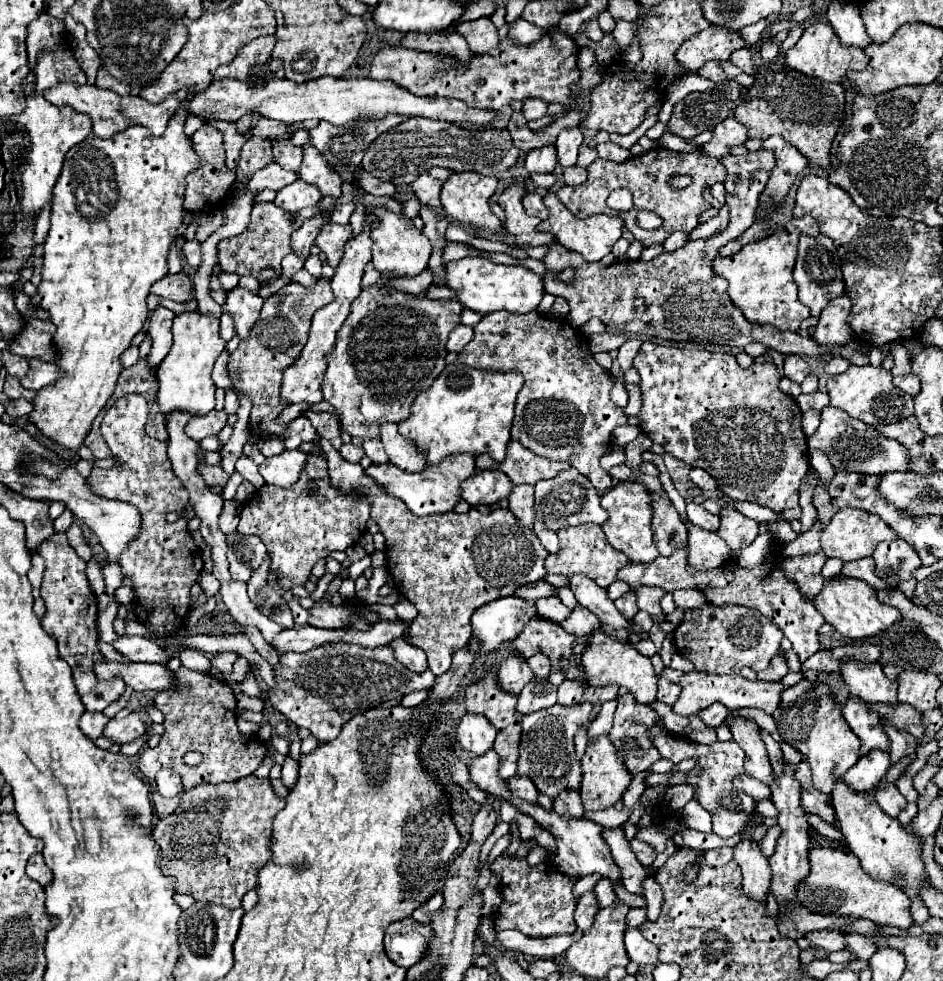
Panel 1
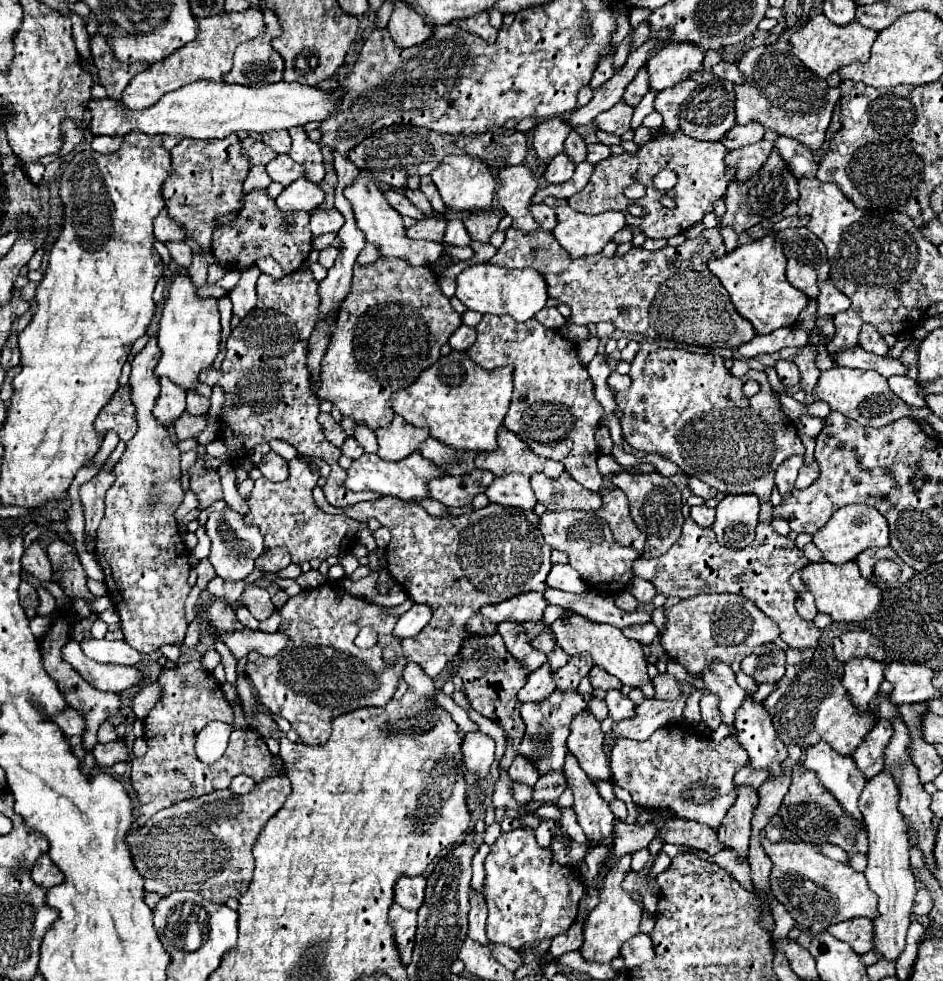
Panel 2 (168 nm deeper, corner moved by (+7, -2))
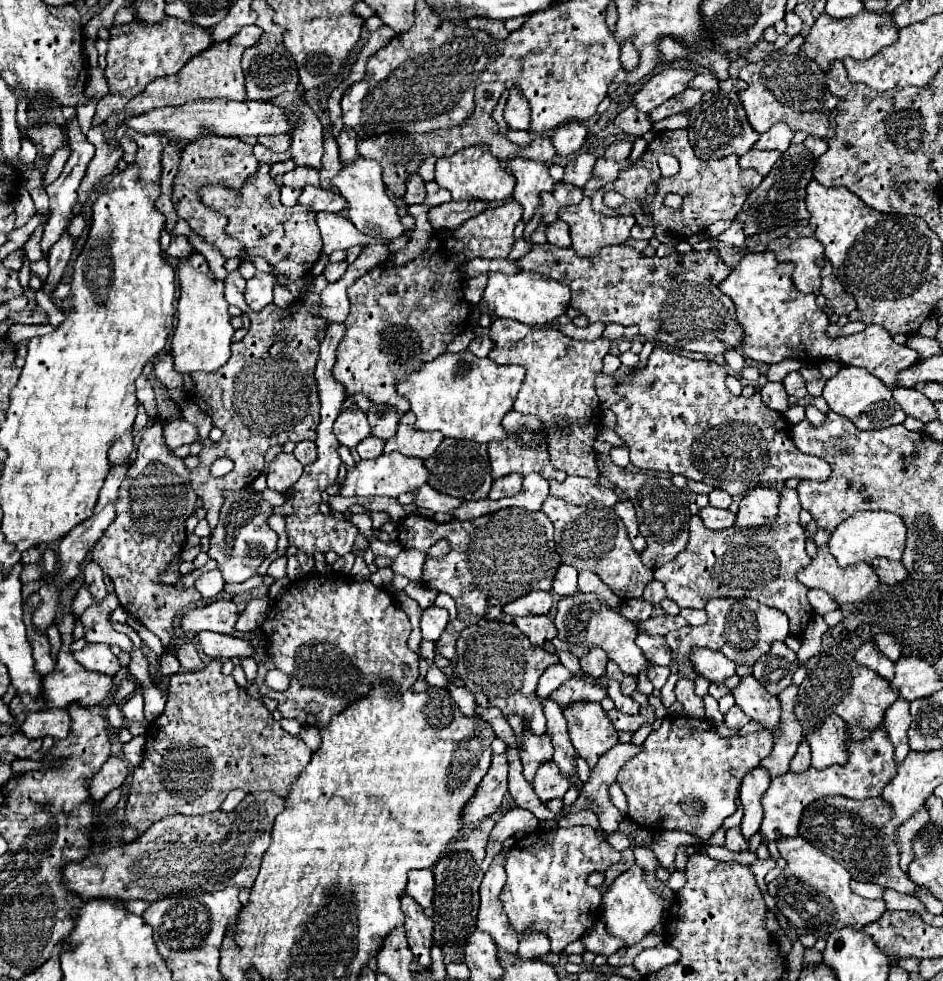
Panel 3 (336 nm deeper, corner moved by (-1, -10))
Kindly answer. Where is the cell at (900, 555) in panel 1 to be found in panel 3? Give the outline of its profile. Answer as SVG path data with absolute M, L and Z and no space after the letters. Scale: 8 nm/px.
M874 558L872 560L872 568L874 572L878 574L878 578L884 582L884 584L900 584L904 582L904 578L908 576L906 568L902 566L902 562L896 562L896 560L886 560L886 558Z

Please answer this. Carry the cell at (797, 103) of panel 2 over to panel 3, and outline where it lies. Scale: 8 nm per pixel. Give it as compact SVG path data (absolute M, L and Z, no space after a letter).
M798 34L790 40L790 44L786 44L784 48L780 50L774 50L770 52L766 58L754 62L754 64L746 64L738 78L744 80L748 84L746 90L740 90L738 96L742 100L742 106L746 110L746 116L748 116L748 122L750 126L756 130L756 132L766 132L772 124L776 122L784 122L786 126L790 126L792 132L806 132L810 136L818 136L818 138L826 138L828 136L828 130L830 130L830 114L836 110L840 98L836 98L830 90L828 90L828 84L826 84L826 74L816 66L814 60L806 58L806 54L802 54L802 44L804 36Z

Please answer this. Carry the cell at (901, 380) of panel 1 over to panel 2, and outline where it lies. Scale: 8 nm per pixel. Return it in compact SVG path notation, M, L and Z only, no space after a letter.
M892 376L888 378L888 384L890 384L890 390L902 398L908 406L914 406L914 408L924 408L926 406L926 400L918 388L918 384L908 378L908 376Z

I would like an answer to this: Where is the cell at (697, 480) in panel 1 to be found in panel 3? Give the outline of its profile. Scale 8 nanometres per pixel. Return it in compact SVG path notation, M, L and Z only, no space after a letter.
M714 488L708 496L710 496L710 506L714 506L714 508L728 508L732 502L732 496L718 488Z

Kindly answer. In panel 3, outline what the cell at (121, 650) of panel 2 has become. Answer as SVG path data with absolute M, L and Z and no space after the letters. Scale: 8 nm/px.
M88 644L84 650L74 652L74 658L94 672L104 672L110 676L116 676L120 670L118 656L112 654L108 644Z

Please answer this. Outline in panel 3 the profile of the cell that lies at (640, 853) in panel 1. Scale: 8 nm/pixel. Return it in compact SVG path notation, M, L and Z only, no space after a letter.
M730 828L726 832L726 842L724 846L732 852L746 852L748 850L748 842L744 840L744 836L740 834L740 828Z

